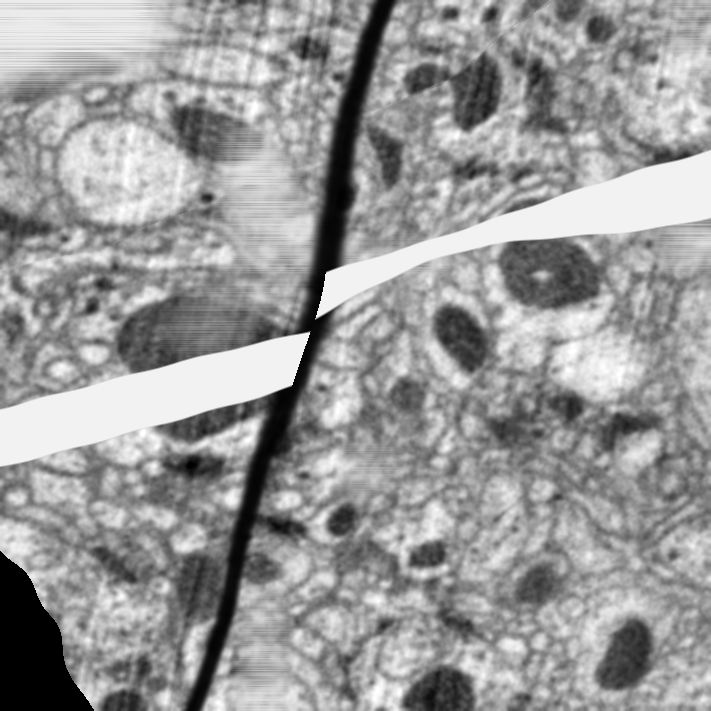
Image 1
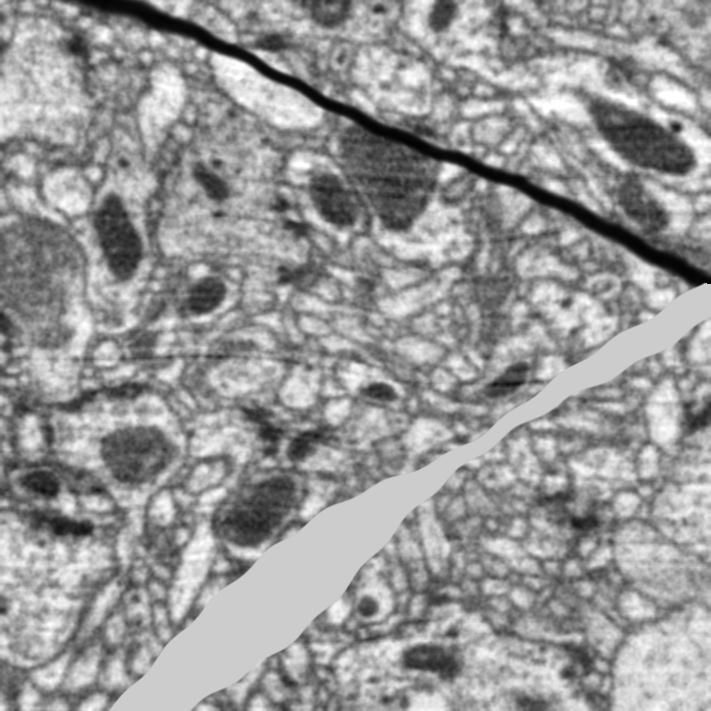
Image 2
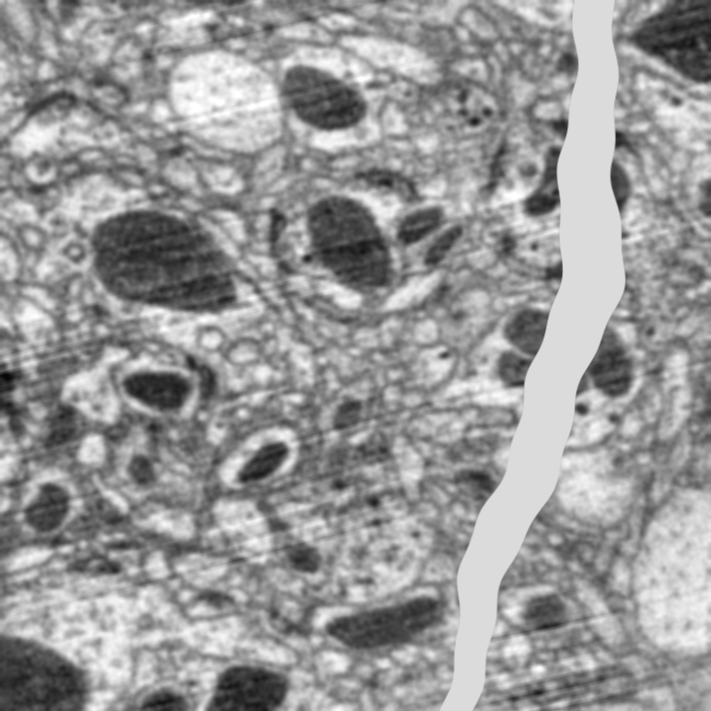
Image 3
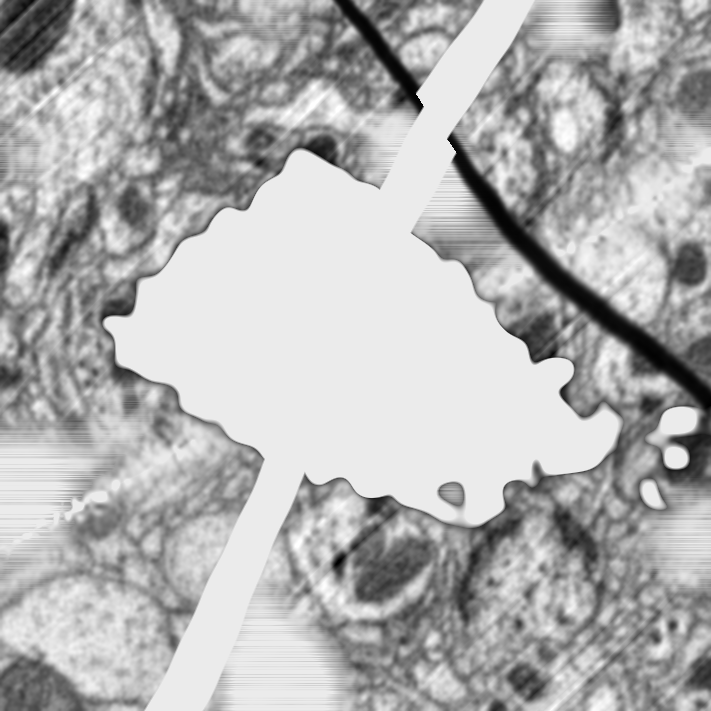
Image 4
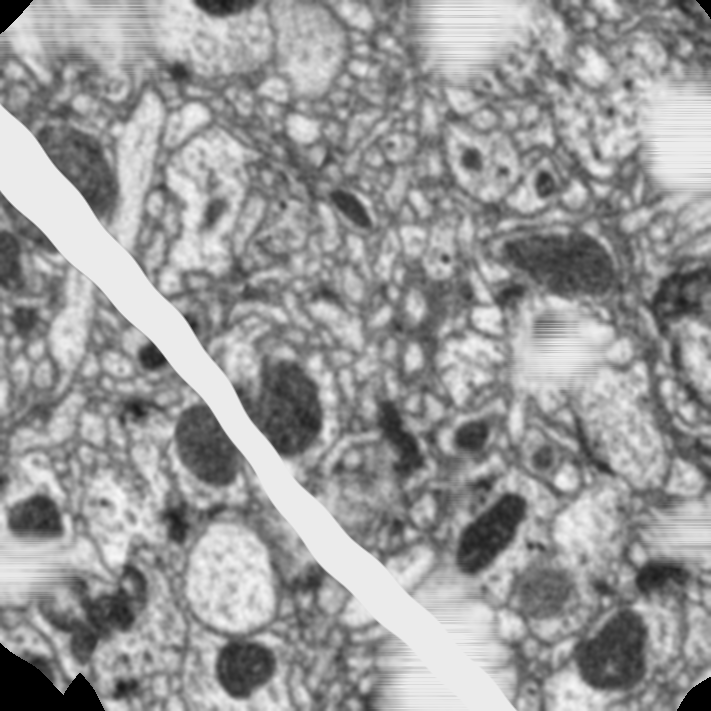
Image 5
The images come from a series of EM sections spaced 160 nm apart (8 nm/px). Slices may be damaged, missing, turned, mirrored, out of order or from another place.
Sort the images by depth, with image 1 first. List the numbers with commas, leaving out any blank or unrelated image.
1, 3, 4, 5, 2

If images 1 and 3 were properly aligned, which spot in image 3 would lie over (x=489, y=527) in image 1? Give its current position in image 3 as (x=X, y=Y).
(x=365, y=558)

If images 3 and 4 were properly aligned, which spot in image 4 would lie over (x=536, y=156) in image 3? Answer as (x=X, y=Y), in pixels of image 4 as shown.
(x=576, y=557)

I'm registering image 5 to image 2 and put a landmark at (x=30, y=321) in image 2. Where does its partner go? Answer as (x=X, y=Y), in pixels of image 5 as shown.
(x=583, y=567)

